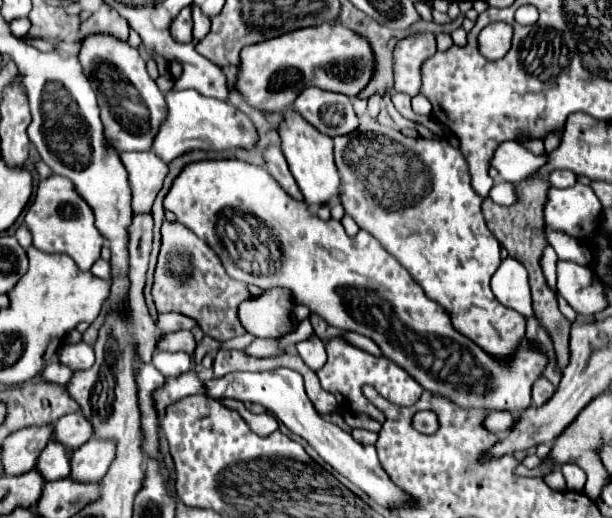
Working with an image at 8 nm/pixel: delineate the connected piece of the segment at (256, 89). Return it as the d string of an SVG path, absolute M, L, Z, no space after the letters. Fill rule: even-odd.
M322 24L244 46L240 52L234 88L246 100L246 104L256 108L258 112L278 114L284 108L292 106L298 94L310 86L318 86L330 92L342 92L354 98L368 84L370 74L372 50L368 42L342 24L336 24L334 28Z

